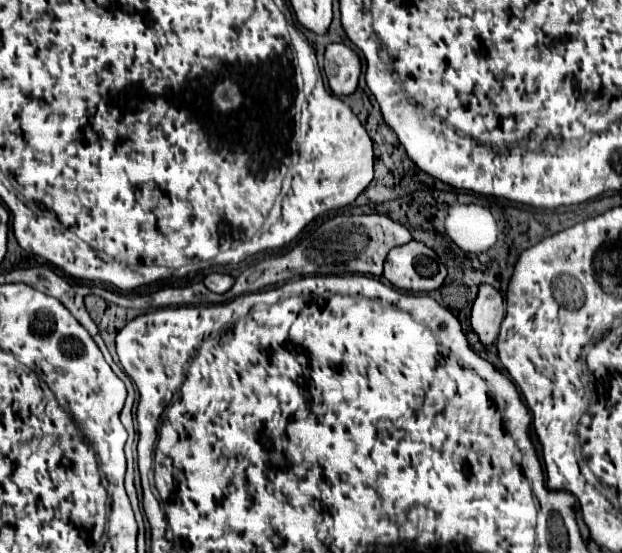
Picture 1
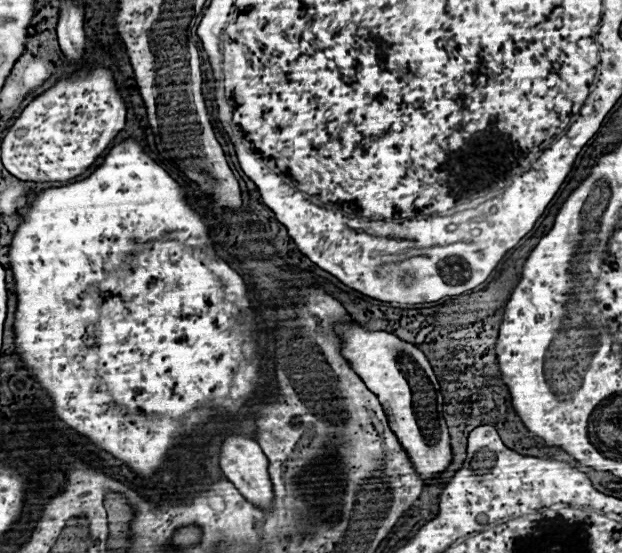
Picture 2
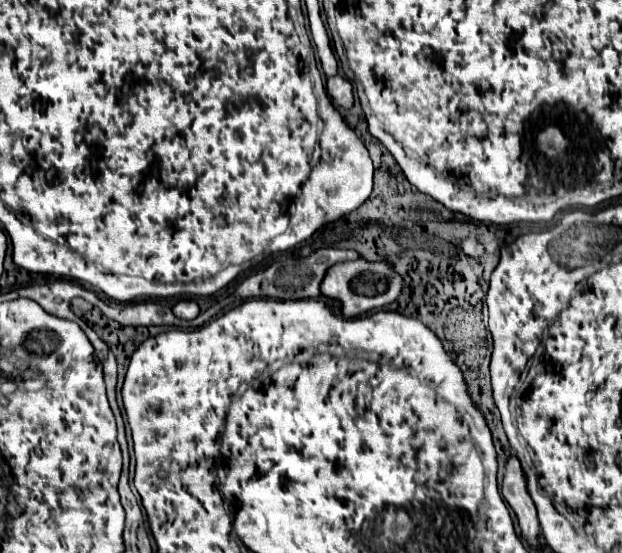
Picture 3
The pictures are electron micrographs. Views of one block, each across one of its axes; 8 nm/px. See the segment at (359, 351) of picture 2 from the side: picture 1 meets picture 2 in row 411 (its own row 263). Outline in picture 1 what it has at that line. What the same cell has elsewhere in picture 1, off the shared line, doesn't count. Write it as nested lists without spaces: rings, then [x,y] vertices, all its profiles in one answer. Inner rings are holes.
[[[412,240],[388,252],[384,278],[400,290],[430,292],[442,286],[446,280],[446,268],[432,248]]]

